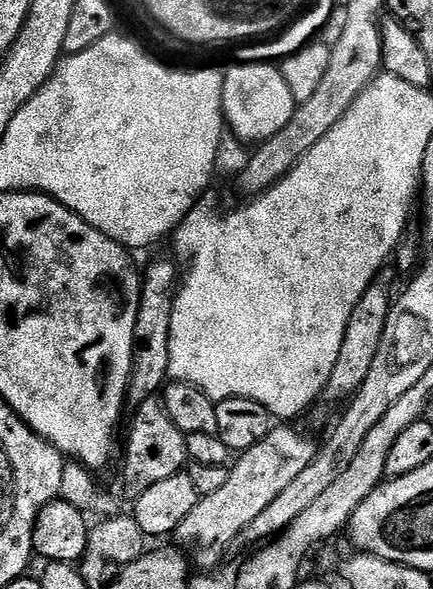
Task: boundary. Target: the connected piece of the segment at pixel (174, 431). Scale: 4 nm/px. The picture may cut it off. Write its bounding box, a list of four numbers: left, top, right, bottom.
[124,397,189,496]

